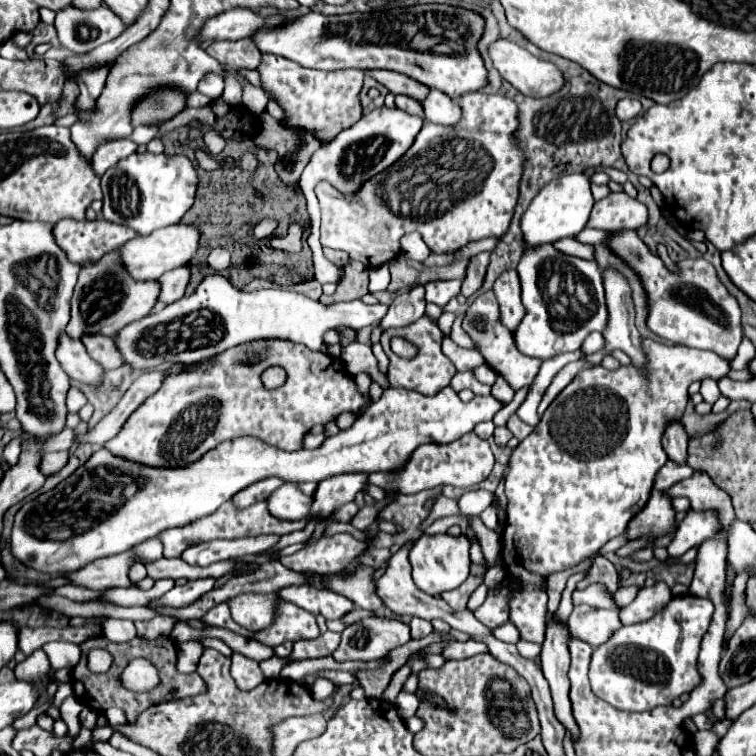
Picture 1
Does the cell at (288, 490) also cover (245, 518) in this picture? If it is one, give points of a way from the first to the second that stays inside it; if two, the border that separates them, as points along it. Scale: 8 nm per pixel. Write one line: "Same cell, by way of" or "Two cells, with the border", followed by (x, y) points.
Two cells, with the border (265, 502), (268, 506), (268, 512), (271, 512), (272, 516), (278, 517), (279, 519), (293, 522), (302, 521), (304, 520), (304, 518), (308, 518)

